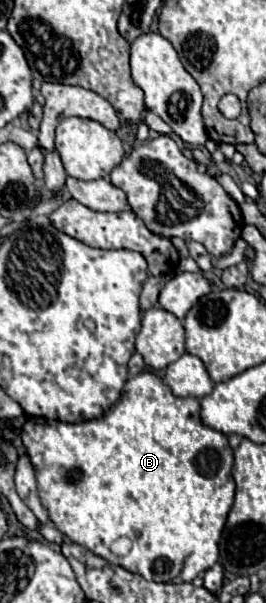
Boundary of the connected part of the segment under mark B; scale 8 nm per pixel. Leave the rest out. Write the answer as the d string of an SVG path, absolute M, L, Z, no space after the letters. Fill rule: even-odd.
M143 371L141 375L135 375L133 379L127 381L127 387L121 395L121 399L113 405L113 409L109 413L105 413L103 417L91 419L91 421L83 421L83 423L63 423L63 421L47 421L41 417L29 417L27 423L23 425L23 433L21 433L23 445L27 449L27 455L33 463L35 469L35 477L37 477L37 489L39 489L39 499L41 505L47 509L49 513L49 521L53 521L53 525L73 543L93 551L95 555L103 557L109 563L117 563L121 567L125 567L131 573L137 573L145 579L151 581L173 581L173 583L183 583L183 581L193 581L199 573L207 571L209 567L215 565L217 557L219 557L219 537L227 519L227 513L233 505L233 495L235 495L235 481L231 475L231 467L233 467L233 449L227 443L227 437L211 427L205 427L199 419L199 401L193 397L175 397L169 389L169 385L165 385L157 375L153 375L151 371ZM121 537L127 537L133 541L129 553L125 557L115 557L111 553L112 544Z

